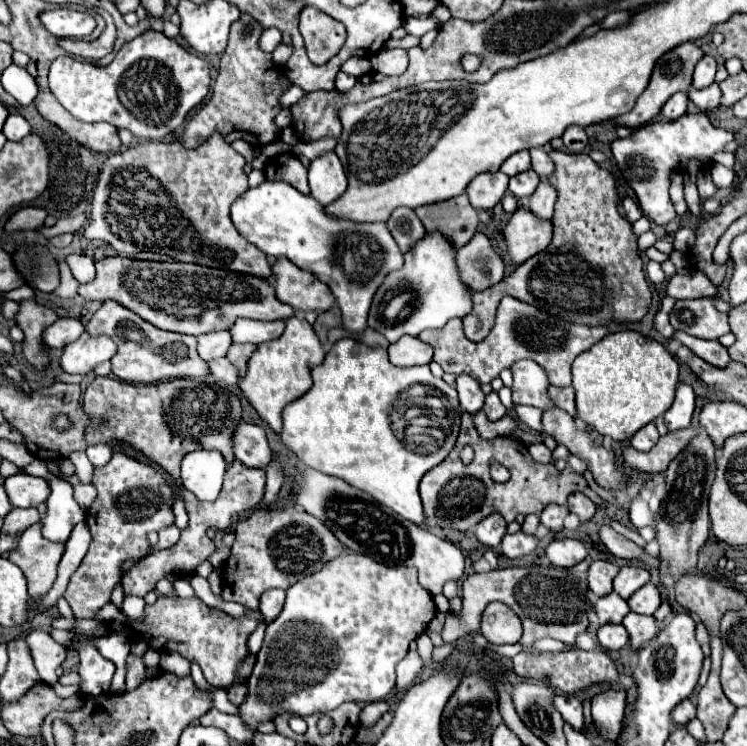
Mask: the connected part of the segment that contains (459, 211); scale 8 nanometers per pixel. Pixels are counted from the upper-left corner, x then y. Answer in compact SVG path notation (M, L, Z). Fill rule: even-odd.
M467 193L441 203L417 207L415 213L423 221L427 231L441 231L449 241L455 243L455 247L463 247L465 243L469 243L479 225L477 211L471 207Z

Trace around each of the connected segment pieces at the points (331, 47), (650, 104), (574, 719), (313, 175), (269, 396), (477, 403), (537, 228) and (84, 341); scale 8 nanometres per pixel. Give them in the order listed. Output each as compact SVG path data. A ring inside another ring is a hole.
M311 6L301 11L299 30L307 45L307 55L315 65L323 65L333 55L337 55L337 51L345 45L347 39L345 27L339 21ZM311 37L319 37L319 39L311 41Z
M685 43L685 45L679 45L677 49L669 51L665 57L661 57L661 61L655 65L653 69L653 75L651 75L651 81L647 85L647 89L639 95L635 107L627 113L627 115L621 115L617 117L617 123L619 125L625 125L631 129L639 128L649 121L653 121L659 113L661 113L661 107L665 105L665 101L677 93L677 91L687 91L691 87L691 77L693 77L693 67L695 63L703 57L703 51L695 45L695 43Z
M557 693L555 707L561 711L561 716L565 721L569 721L571 727L583 729L583 711L581 711L581 701L579 699L575 699L573 695Z
M325 151L309 163L309 187L321 205L329 205L345 193L347 177L335 151Z
M289 317L287 327L283 331L283 337L277 341L261 343L257 353L249 359L245 375L239 379L239 387L243 395L249 399L249 403L255 407L259 417L279 435L281 433L281 413L283 409L305 395L313 381L311 381L311 369L315 365L321 365L325 357L325 351L313 331L313 327L303 317Z
M457 375L457 391L459 391L461 407L465 411L469 411L469 413L481 411L485 395L481 391L481 385L471 375Z
M519 207L503 229L503 237L515 265L537 255L551 243L553 227L549 221L533 217L525 207Z
M83 331L83 335L63 349L61 367L65 373L81 373L87 375L93 371L97 363L109 361L117 353L117 345L107 335L91 335Z

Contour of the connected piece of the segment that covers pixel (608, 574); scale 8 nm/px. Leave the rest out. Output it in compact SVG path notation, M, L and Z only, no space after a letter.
M593 561L587 571L587 585L589 589L601 597L613 591L613 579L619 573L619 567L611 561Z

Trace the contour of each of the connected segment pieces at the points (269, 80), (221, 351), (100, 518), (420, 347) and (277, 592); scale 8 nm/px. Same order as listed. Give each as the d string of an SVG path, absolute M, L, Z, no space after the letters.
M241 13L241 17L231 25L229 45L221 57L219 75L215 79L211 99L195 111L179 139L187 149L199 147L215 131L221 133L225 143L245 139L253 147L265 147L279 139L281 129L275 125L273 119L281 111L279 97L285 93L285 89L279 83L281 69L275 67L271 53L265 53L259 47L261 33L261 23L247 13Z
M213 331L213 333L205 333L201 337L197 337L199 345L197 345L197 353L201 359L211 361L217 357L225 357L233 339L229 331Z
M117 451L113 453L107 465L93 469L91 483L97 489L97 497L93 505L87 509L87 525L91 529L93 541L63 595L71 605L73 615L79 619L93 619L97 611L105 603L109 603L111 591L121 581L123 563L141 561L151 551L147 535L151 531L159 531L175 523L173 491L165 481L165 477L147 463L141 463Z
M405 335L397 343L389 345L389 361L397 367L427 365L433 359L433 347L423 343L419 337Z
M267 589L267 591L261 595L259 611L261 611L263 617L265 617L265 623L273 621L273 619L281 613L283 603L285 603L285 591L283 591L283 589Z

